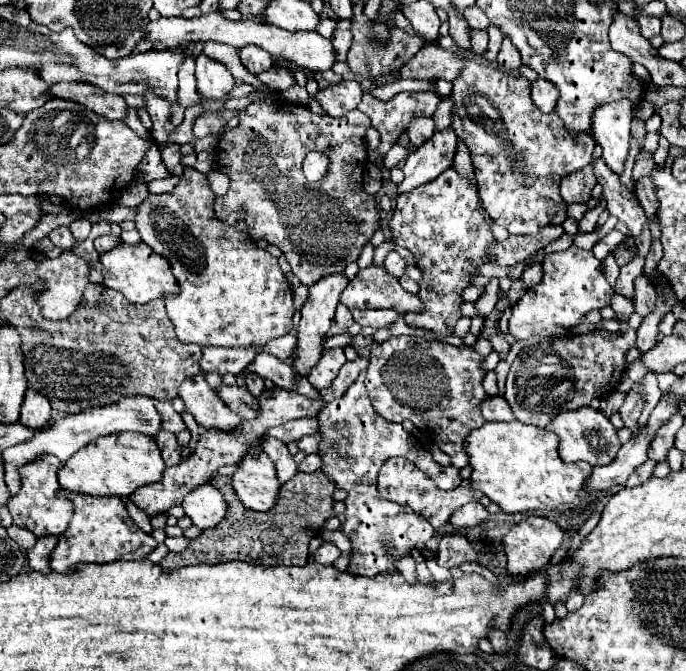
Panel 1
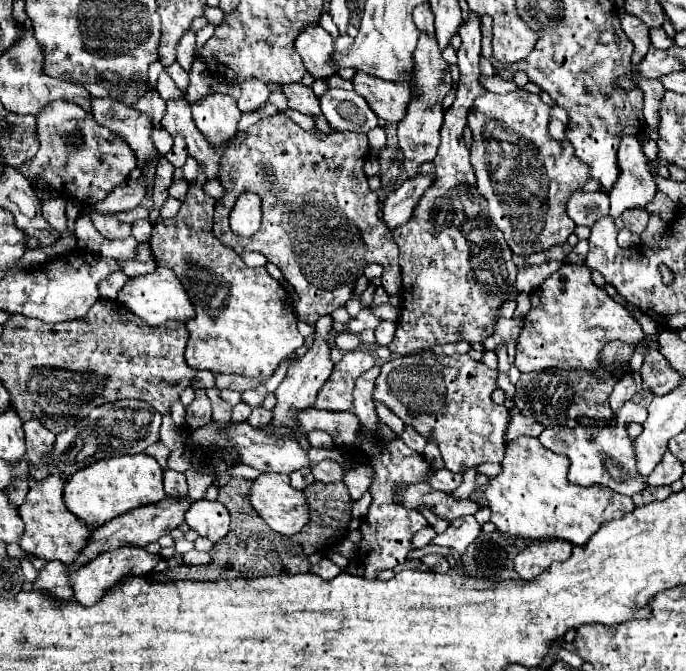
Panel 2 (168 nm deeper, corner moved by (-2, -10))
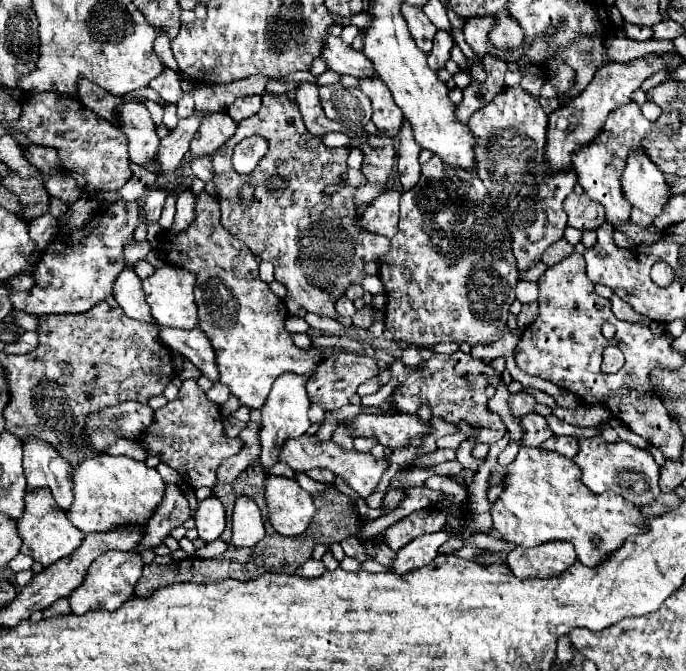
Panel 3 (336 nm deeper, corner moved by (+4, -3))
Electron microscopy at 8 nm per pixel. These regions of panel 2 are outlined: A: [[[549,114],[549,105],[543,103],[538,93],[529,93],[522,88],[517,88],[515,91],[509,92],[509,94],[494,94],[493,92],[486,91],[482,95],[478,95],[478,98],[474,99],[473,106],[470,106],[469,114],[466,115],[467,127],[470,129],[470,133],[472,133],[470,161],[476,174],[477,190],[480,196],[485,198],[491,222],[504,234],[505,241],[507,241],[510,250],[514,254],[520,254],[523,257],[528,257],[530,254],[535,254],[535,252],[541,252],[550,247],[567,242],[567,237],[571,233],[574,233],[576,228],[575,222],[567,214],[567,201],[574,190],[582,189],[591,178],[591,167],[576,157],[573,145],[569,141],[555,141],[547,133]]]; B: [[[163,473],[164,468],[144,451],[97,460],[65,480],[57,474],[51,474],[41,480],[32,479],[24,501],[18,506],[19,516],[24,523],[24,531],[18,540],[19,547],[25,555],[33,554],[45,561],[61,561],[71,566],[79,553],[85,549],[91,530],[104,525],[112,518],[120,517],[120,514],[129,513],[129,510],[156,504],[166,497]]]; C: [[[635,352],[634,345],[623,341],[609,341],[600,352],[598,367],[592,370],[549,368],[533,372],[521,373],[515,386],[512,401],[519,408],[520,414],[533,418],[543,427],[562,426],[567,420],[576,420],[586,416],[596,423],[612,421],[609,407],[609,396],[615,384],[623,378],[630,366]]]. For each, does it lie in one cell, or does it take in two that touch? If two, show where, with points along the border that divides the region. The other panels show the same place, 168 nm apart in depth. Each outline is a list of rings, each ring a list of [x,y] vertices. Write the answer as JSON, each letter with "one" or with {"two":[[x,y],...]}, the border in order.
{"A":"one","B":{"two":[[65,480],[62,492],[64,505],[90,530]]},"C":"one"}

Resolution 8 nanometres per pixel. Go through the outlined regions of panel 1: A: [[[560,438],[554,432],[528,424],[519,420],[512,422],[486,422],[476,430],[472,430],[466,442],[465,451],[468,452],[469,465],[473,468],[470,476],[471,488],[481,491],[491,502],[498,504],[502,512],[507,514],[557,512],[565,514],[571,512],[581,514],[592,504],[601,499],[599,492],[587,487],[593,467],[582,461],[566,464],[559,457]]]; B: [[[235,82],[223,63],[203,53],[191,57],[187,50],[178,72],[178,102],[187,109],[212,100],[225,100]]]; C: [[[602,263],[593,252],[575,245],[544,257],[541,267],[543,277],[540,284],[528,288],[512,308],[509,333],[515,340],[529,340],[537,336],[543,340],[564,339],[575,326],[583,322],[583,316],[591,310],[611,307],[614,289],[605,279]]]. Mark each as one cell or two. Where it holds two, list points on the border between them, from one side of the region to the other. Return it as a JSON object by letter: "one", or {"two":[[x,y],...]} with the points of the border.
{"A":"one","B":{"two":[[194,57],[196,92],[202,102]]},"C":"one"}

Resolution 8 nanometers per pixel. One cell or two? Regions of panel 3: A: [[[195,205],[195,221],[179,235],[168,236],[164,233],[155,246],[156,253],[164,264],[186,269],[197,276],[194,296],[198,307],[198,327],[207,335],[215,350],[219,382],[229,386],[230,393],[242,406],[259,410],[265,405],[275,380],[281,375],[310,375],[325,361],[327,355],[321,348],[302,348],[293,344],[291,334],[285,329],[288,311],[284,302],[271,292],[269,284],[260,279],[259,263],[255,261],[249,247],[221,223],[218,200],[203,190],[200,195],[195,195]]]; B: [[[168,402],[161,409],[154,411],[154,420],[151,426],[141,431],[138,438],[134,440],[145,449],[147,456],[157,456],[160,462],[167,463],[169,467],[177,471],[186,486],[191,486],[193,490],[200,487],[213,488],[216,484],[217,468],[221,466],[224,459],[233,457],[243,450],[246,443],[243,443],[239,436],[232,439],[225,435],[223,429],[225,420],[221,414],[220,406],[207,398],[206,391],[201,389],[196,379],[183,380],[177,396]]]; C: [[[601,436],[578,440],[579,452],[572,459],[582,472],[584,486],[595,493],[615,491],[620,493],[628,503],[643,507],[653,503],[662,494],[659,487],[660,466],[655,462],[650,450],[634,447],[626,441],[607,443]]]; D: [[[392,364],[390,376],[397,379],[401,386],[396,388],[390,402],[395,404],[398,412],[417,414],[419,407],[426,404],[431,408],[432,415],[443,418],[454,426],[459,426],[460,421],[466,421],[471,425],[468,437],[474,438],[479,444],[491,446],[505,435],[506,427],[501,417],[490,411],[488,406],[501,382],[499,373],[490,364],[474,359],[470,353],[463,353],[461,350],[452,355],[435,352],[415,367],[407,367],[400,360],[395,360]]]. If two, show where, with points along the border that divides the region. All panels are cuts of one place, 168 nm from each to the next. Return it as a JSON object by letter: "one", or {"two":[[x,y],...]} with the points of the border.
{"A":"one","B":"one","C":"one","D":"one"}

